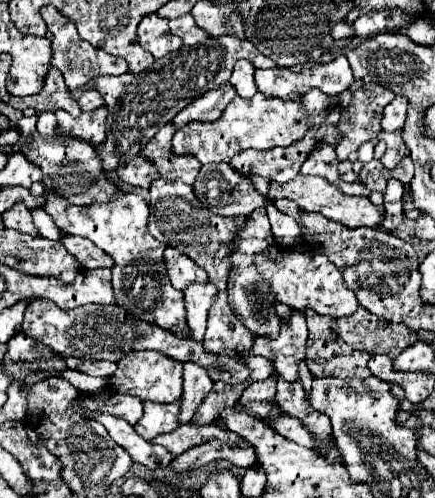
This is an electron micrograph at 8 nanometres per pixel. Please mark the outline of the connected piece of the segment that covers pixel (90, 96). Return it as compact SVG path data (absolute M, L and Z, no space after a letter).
M85 89L85 91L79 95L77 103L79 103L79 107L81 107L83 111L93 111L93 109L97 109L97 107L103 105L103 97L101 97L101 93L97 93L97 89L95 89L95 91L93 91L93 89Z

